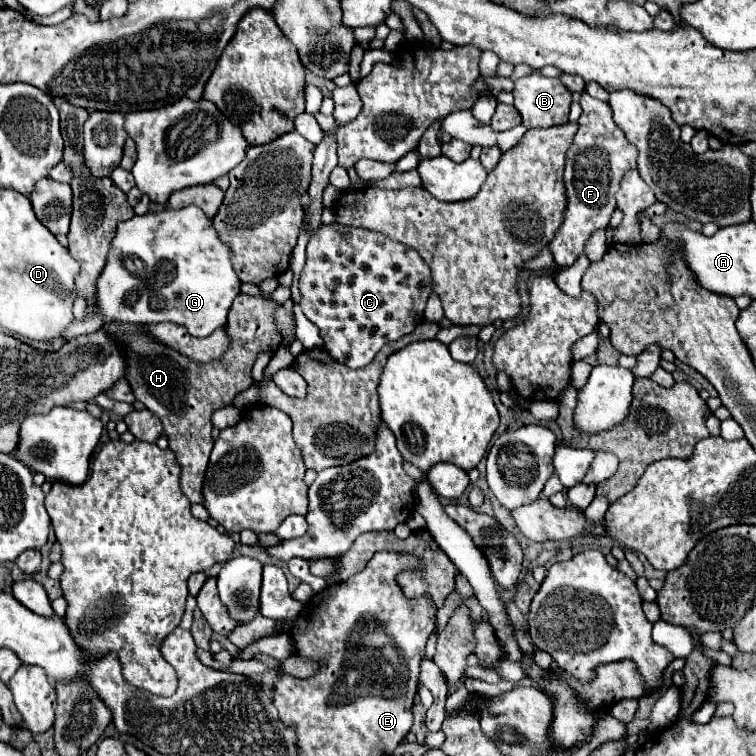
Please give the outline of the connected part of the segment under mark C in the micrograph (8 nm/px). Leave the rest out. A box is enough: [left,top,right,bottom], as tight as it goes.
[300,225,432,369]

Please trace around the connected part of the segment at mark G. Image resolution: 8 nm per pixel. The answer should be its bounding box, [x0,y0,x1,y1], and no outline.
[64,207,240,339]

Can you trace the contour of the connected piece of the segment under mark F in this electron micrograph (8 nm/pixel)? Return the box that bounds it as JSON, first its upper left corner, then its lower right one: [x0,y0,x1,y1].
[548,93,636,267]

